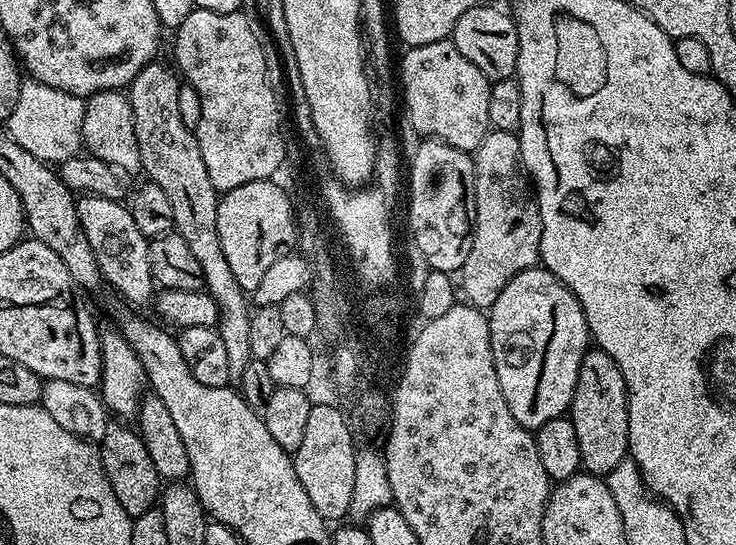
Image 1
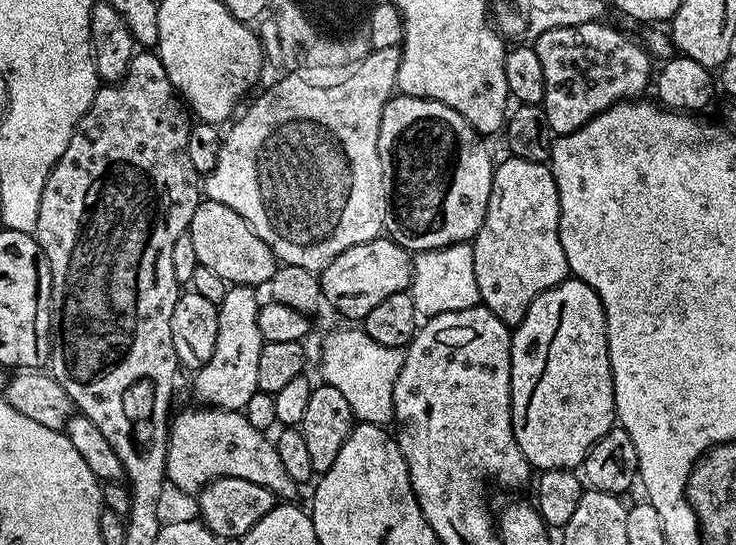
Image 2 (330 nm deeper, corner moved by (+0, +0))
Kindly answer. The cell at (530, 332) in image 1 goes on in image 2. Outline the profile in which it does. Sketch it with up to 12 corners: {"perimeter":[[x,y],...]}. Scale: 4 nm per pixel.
{"perimeter":[[569,278],[511,329],[512,425],[536,470],[617,423],[598,294]]}

